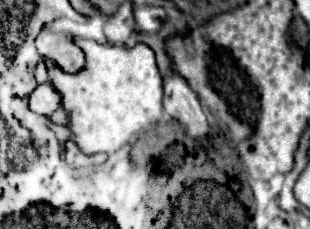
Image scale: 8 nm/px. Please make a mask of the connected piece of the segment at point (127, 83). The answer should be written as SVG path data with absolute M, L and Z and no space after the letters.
M74 39L74 43L84 51L84 69L80 73L64 73L54 61L44 61L48 65L48 81L62 97L60 107L68 115L68 129L80 151L86 155L114 153L162 117L162 75L154 51L146 43L136 43L134 47L96 45L90 39Z

